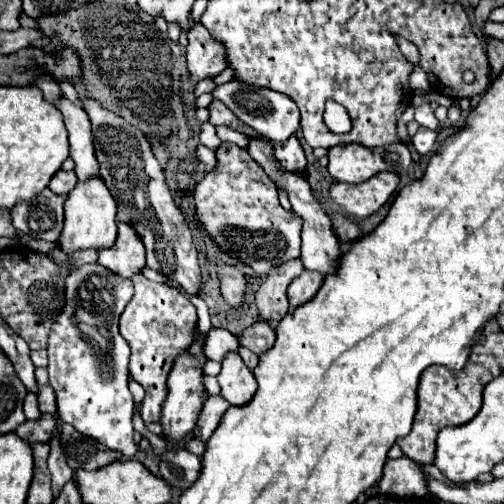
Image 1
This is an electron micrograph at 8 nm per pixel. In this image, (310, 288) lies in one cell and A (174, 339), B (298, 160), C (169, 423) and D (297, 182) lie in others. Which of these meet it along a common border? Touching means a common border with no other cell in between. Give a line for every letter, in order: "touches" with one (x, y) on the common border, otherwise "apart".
A: apart
B: apart
C: apart
D: touches (314, 270)

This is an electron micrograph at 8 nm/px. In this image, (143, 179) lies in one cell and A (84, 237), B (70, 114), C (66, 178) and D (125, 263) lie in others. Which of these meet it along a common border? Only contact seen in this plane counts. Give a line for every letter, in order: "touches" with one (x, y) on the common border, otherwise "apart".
A: touches (111, 196)
B: touches (93, 140)
C: apart
D: touches (137, 235)

